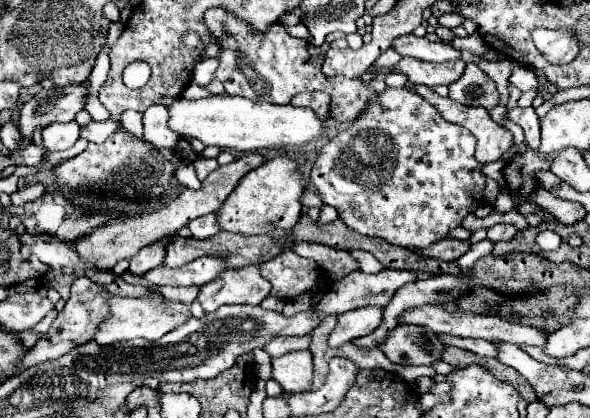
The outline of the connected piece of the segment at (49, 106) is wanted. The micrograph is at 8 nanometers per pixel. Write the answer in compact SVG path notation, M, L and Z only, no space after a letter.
M87 83L55 87L55 89L41 89L21 109L21 119L19 119L21 135L29 139L37 125L45 127L51 123L73 121L75 113L85 109L89 95L91 91Z

